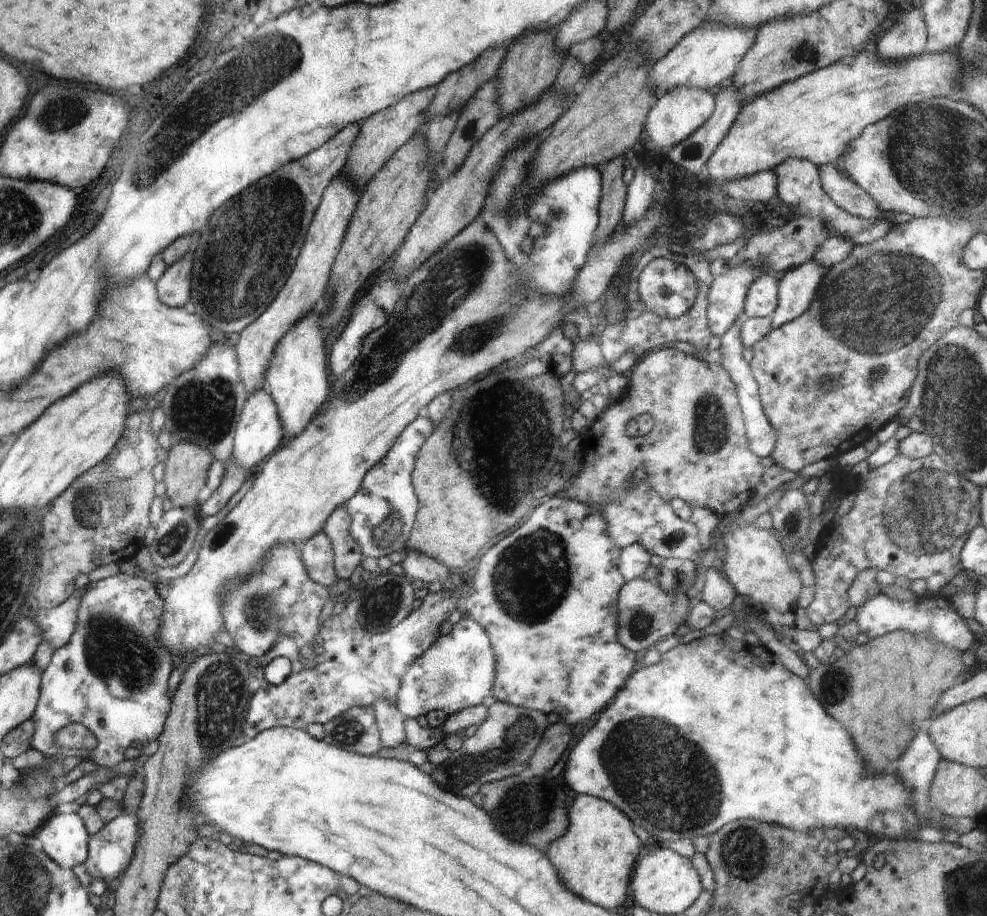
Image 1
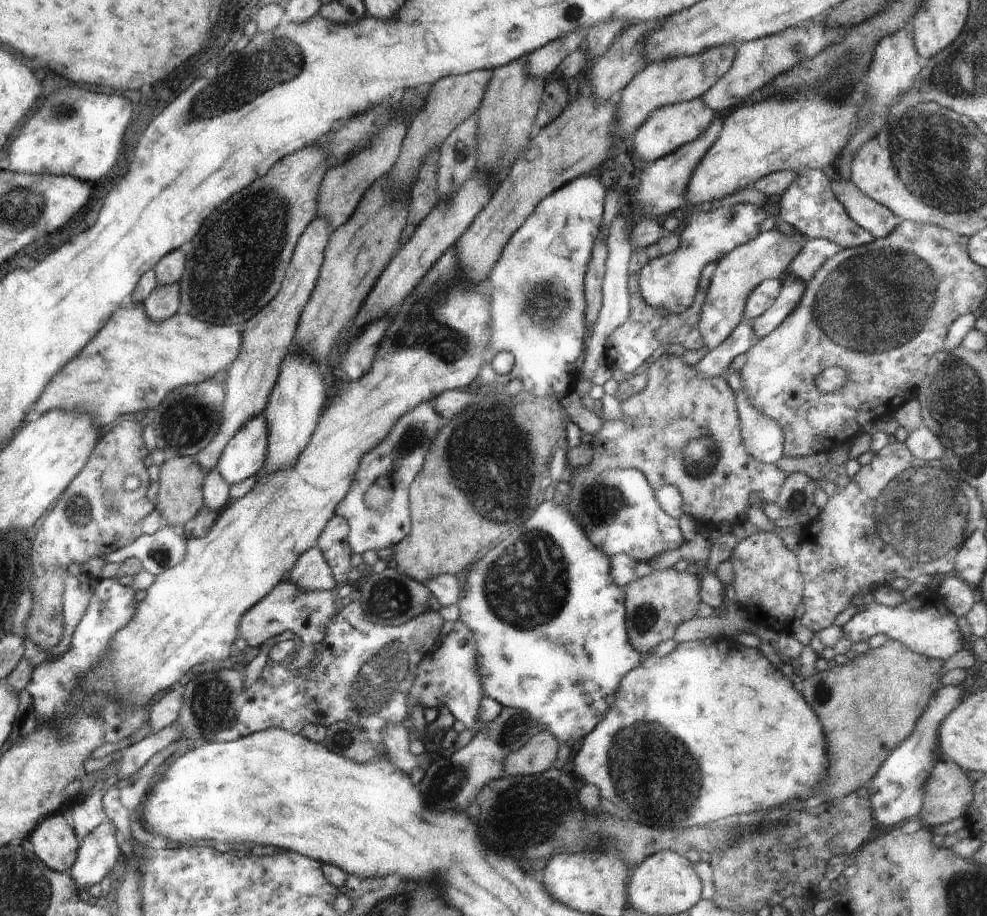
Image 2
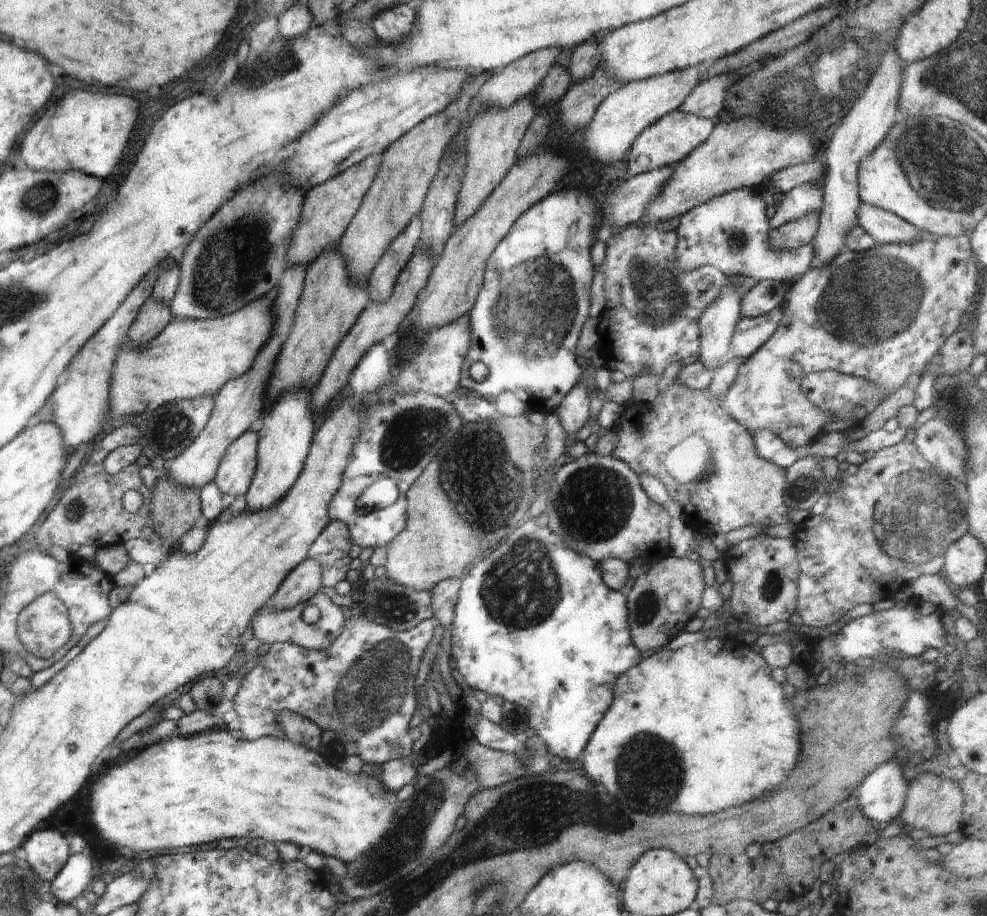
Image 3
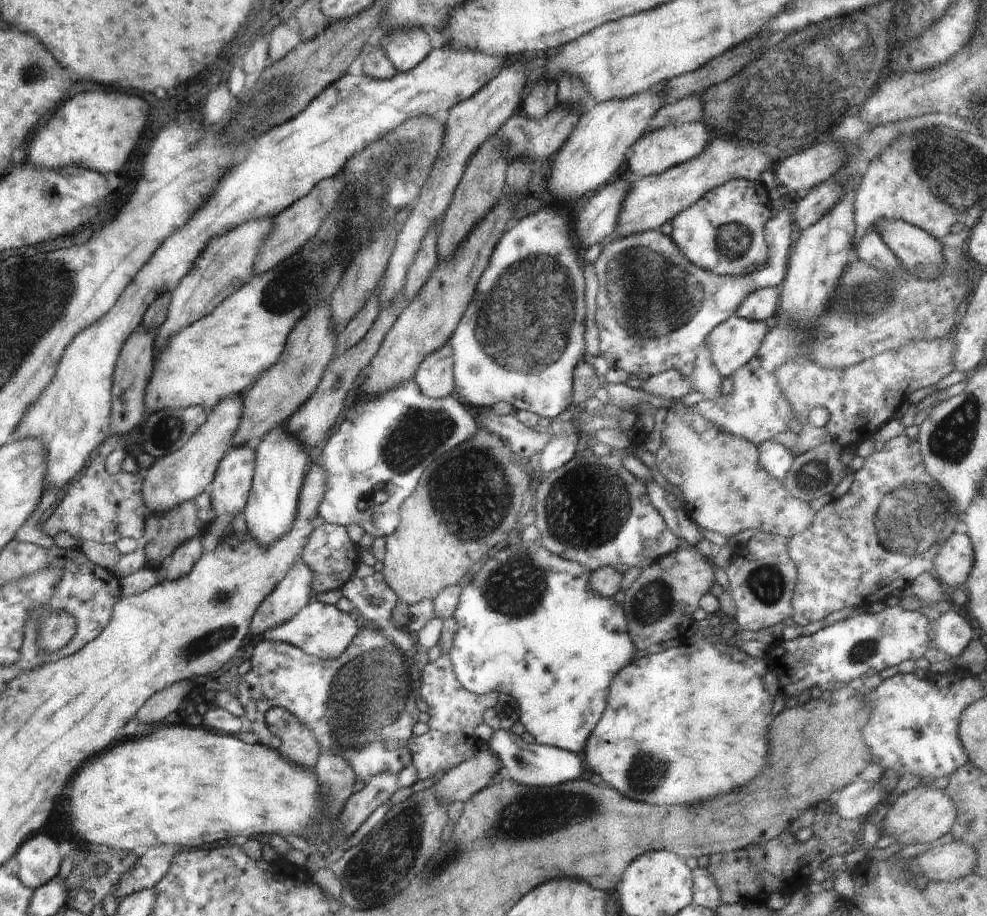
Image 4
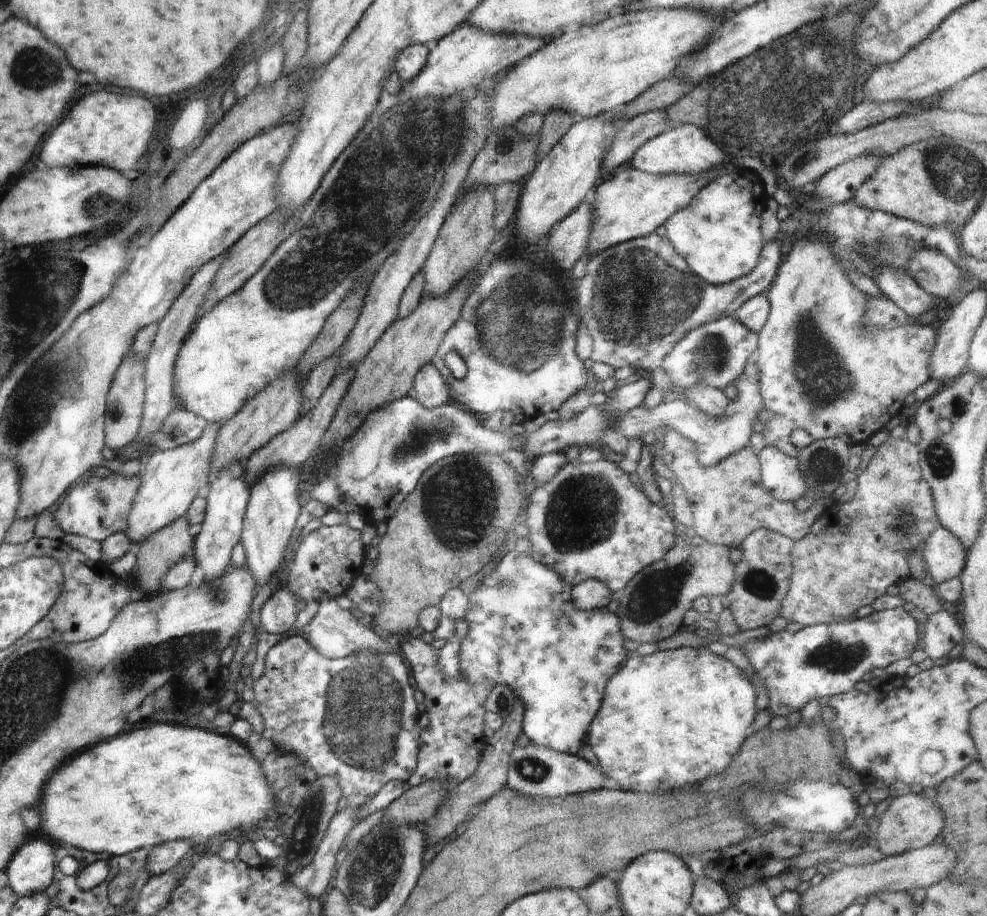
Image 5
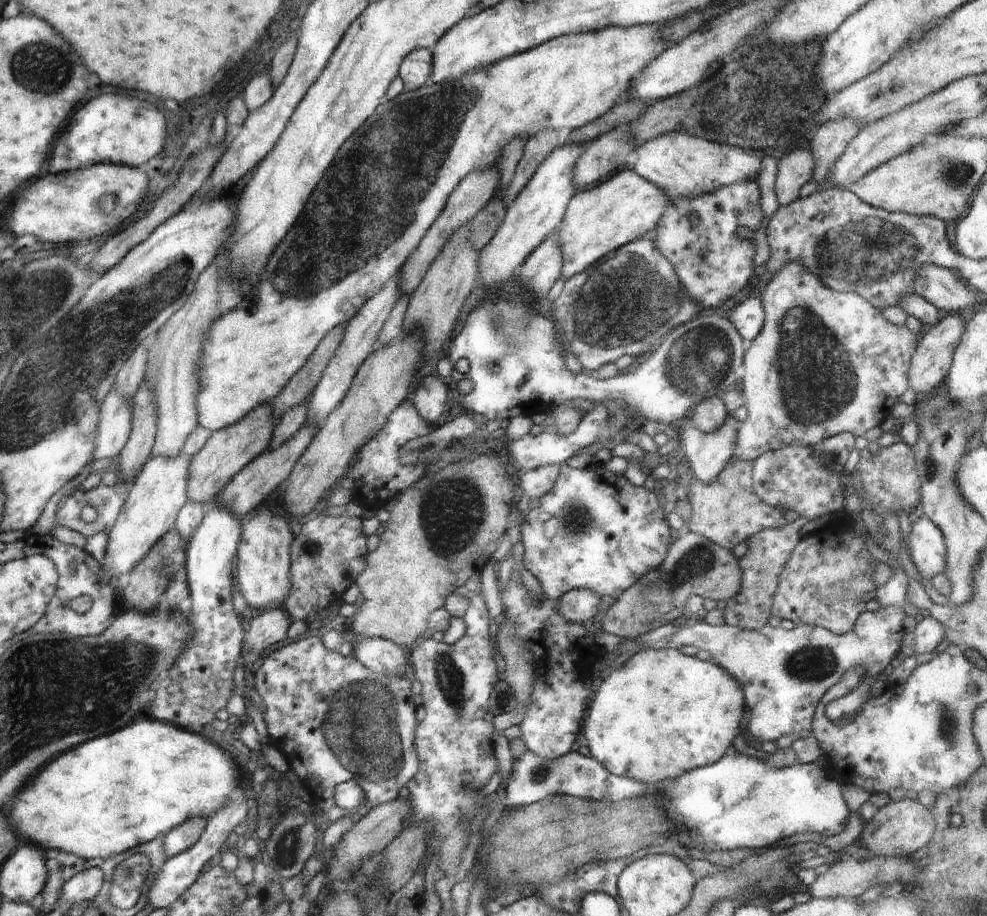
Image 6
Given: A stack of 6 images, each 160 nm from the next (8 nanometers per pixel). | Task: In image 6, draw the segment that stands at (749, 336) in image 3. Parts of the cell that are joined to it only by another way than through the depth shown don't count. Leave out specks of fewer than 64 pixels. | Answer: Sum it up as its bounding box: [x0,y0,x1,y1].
[443,294,747,424]

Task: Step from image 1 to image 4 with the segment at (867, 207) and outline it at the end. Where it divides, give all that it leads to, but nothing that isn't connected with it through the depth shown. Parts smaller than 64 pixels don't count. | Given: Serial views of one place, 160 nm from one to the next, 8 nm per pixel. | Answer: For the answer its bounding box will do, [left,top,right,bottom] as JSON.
[875,218,948,277]

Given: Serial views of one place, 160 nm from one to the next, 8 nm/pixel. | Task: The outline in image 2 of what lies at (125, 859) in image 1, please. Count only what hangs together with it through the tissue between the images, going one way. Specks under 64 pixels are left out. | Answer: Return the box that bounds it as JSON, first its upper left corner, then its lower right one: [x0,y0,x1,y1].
[68,822,122,891]

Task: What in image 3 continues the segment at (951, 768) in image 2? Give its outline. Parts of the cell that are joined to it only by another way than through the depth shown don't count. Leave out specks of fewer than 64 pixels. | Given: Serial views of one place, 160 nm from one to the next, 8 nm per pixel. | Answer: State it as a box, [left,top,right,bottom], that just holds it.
[899,772,963,837]

